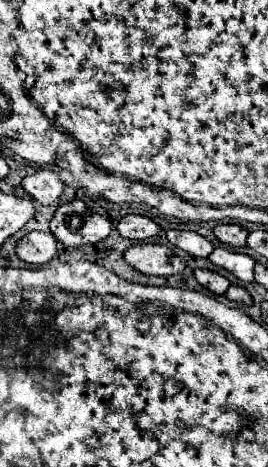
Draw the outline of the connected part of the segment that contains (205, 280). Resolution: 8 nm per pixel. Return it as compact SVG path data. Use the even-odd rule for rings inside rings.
M194 270L194 276L204 288L208 288L214 294L224 294L226 288L230 286L230 282L222 274L212 272L212 270Z

